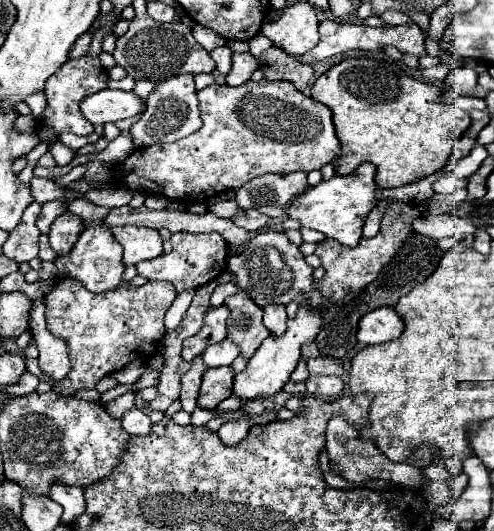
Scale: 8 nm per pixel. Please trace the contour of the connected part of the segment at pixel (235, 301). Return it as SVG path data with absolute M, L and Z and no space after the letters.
M239 290L235 296L229 296L225 306L231 312L231 320L227 320L227 334L239 344L241 354L251 358L261 342L269 336L261 322L263 310L243 290Z

